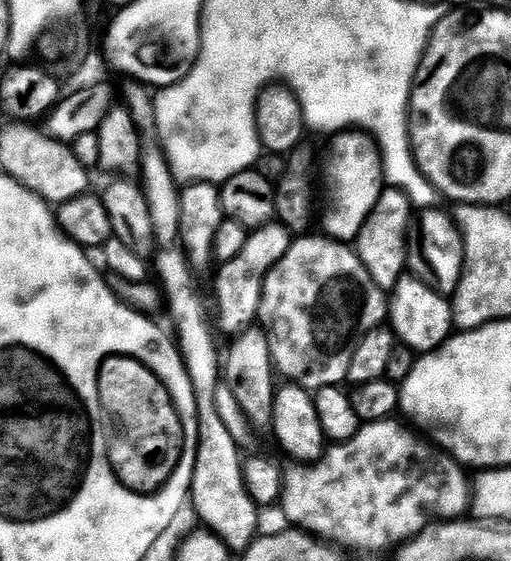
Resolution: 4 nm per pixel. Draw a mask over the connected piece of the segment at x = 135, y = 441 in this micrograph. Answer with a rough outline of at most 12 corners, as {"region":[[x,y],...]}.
{"region":[[109,356],[98,385],[122,431],[108,444],[125,488],[157,493],[188,444],[153,367]]}

